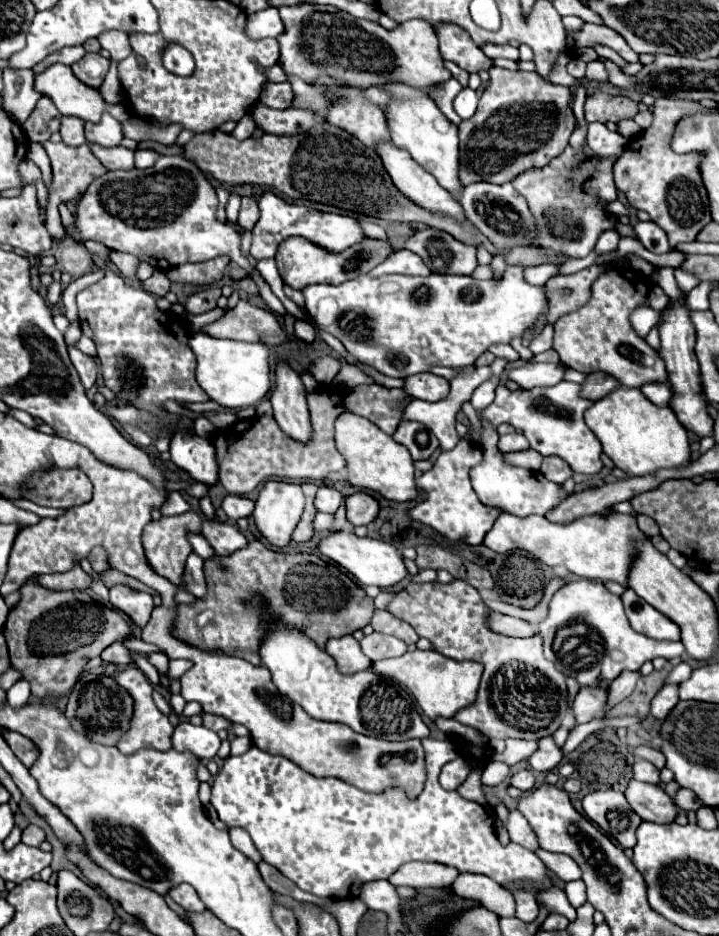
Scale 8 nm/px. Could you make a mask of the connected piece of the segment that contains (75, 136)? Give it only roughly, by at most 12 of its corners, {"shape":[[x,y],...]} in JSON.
{"shape":[[62,117],[60,135],[66,145],[84,145],[84,121]]}

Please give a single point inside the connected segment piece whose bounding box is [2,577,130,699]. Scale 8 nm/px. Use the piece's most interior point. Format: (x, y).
(51, 635)

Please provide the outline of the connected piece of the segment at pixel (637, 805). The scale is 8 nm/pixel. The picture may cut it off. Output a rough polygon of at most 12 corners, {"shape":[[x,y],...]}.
{"shape":[[630,779],[624,795],[644,821],[676,817],[660,785]]}

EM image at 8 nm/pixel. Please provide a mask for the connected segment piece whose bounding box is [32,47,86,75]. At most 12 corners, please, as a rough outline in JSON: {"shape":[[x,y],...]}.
{"shape":[[64,47],[36,63],[38,75],[54,63],[72,65],[86,55],[84,47]]}

